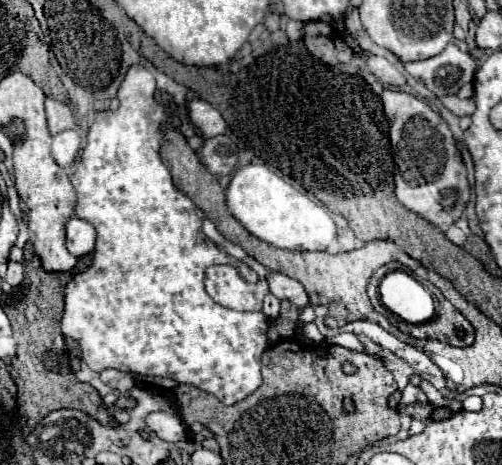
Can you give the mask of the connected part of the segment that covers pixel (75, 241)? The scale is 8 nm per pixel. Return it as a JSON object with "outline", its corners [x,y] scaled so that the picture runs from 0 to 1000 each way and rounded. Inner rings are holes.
{"outline":[[[143,467],[131,480],[131,531],[147,553],[179,548],[187,535],[187,514],[191,497],[175,475]]]}

